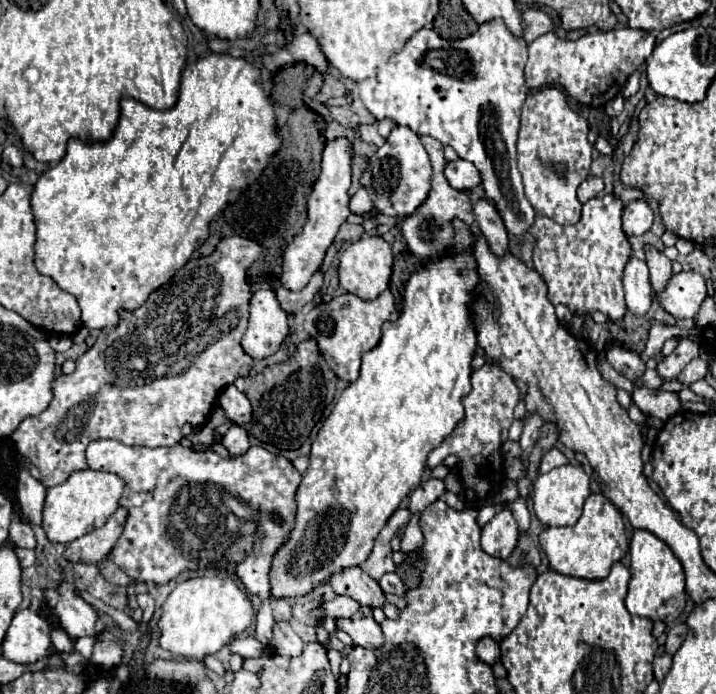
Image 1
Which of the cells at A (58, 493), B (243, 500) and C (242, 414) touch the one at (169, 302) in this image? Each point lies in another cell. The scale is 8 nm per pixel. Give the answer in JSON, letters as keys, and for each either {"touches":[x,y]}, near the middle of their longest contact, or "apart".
{"A":{"touches":[68,477]},"B":{"touches":[123,443]},"C":{"touches":[223,390]}}

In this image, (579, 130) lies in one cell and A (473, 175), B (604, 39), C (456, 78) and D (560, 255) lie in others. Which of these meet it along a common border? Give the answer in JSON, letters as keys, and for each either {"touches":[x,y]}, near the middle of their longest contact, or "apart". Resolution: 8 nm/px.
{"A":"apart","B":{"touches":[551,84]},"C":{"touches":[516,157]},"D":{"touches":[560,223]}}

